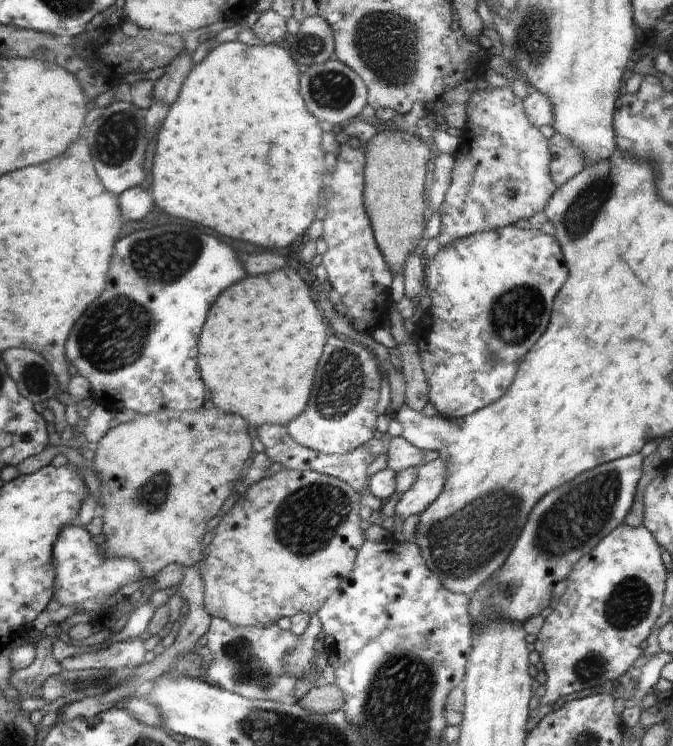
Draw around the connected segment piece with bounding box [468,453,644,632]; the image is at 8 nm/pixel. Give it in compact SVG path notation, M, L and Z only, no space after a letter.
M636 453L595 466L582 472L574 480L566 482L564 486L554 488L552 492L543 496L538 504L534 505L518 542L514 544L508 560L502 566L502 572L493 576L490 582L482 585L470 600L468 614L470 614L475 632L478 632L478 628L482 624L490 622L490 619L492 622L525 623L533 616L546 613L549 610L548 605L550 599L553 598L554 584L565 580L570 574L570 570L574 568L574 564L582 556L586 556L614 528L625 522L626 515L634 504L638 480L642 478L642 462L644 462L644 456L641 453Z

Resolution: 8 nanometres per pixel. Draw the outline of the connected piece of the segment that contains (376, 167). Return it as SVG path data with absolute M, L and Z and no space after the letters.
M384 130L365 143L364 208L370 218L374 238L392 276L403 274L404 264L424 237L426 220L426 174L432 161L430 149L412 133Z

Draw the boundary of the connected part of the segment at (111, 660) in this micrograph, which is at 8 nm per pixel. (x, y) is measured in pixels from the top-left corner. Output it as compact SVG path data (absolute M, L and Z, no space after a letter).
M141 638L128 642L108 643L105 649L64 658L59 665L63 671L137 668L144 660L145 644L146 640Z

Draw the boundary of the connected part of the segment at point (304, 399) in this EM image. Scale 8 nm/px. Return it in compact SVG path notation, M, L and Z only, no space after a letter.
M280 268L264 276L246 276L228 290L210 308L198 340L198 366L202 382L215 407L240 415L248 424L287 425L300 416L308 404L318 361L331 333L326 318L310 297L308 286L298 271Z

